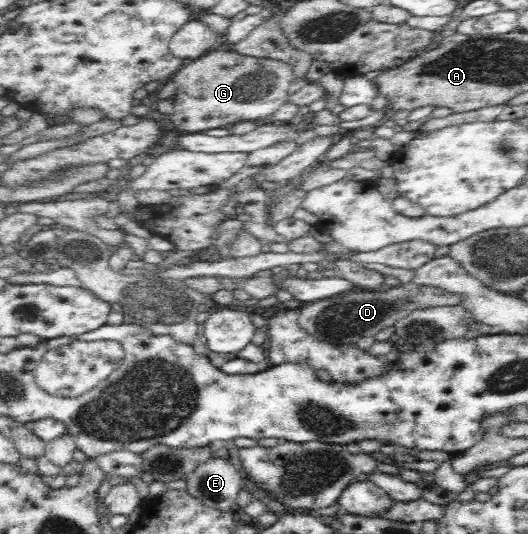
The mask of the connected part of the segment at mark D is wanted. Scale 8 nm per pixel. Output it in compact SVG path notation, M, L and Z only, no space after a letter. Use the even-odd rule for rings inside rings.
M412 281L387 289L357 289L301 307L299 326L317 341L326 341L333 345L356 343L361 337L371 337L383 329L393 327L399 319L405 319L414 309L460 305L461 300L460 295L450 291L429 285L415 285Z

